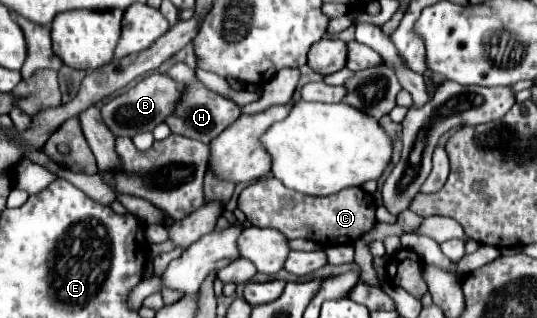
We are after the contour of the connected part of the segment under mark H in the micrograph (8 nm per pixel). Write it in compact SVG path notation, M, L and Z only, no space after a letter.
M182 61L174 63L166 71L166 75L172 77L176 83L184 85L182 97L180 97L174 113L166 117L166 125L170 127L170 131L174 135L182 135L182 137L190 137L190 139L196 139L196 141L202 141L202 143L210 143L214 137L218 137L228 125L232 125L238 119L238 115L240 115L238 105L220 97L220 95L216 95L204 83L200 83L196 79L194 69L190 69L186 63L182 63Z

